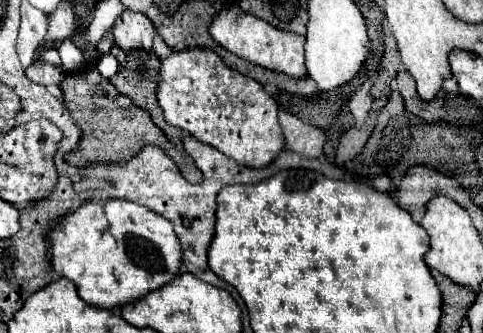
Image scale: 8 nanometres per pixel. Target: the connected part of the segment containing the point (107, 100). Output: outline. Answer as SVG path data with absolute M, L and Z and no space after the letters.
M91 69L87 75L69 73L63 79L61 89L65 107L71 111L77 127L83 131L79 147L67 155L67 163L75 167L87 167L91 163L125 163L133 159L145 145L157 145L177 163L179 171L189 183L201 183L203 175L195 167L193 159L185 155L183 147L171 143L165 133L151 121L149 113L139 107L133 107L133 103L125 95L117 93L115 87L105 77L101 77L97 69Z

